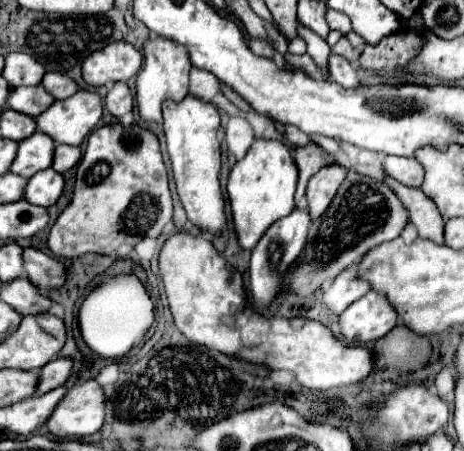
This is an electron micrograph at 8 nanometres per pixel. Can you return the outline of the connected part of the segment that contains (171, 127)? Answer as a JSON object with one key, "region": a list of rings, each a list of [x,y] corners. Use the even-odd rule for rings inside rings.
{"region":[[[185,96],[183,102],[167,102],[163,108],[167,152],[173,166],[177,194],[187,212],[187,218],[205,234],[221,234],[225,228],[225,202],[219,186],[221,170],[221,144],[217,138],[219,112],[213,104],[203,104],[195,96]]]}

